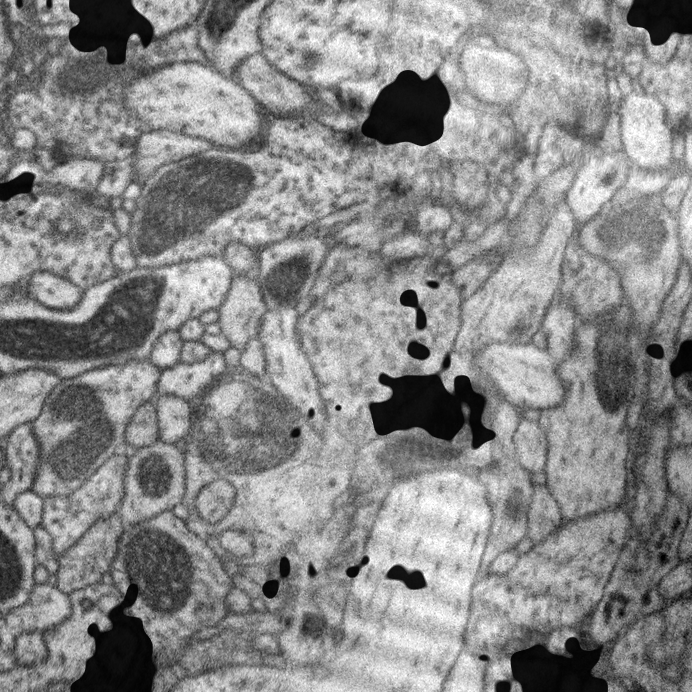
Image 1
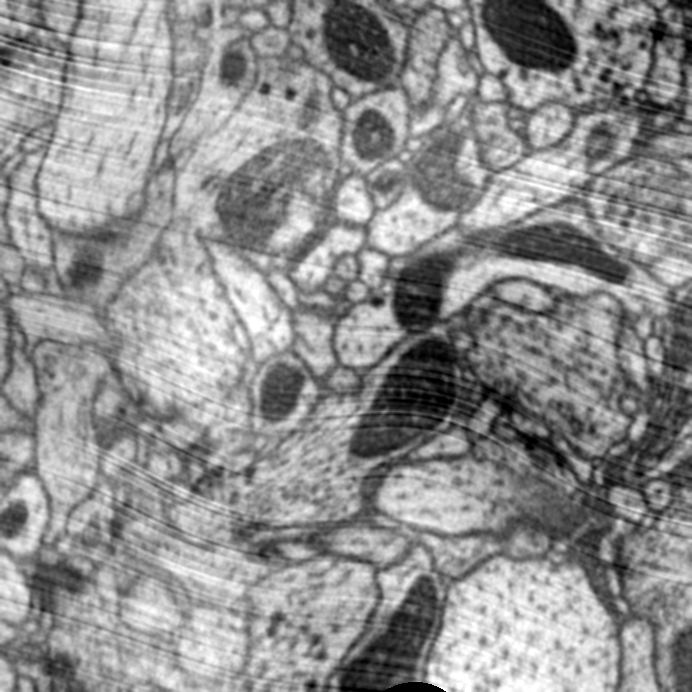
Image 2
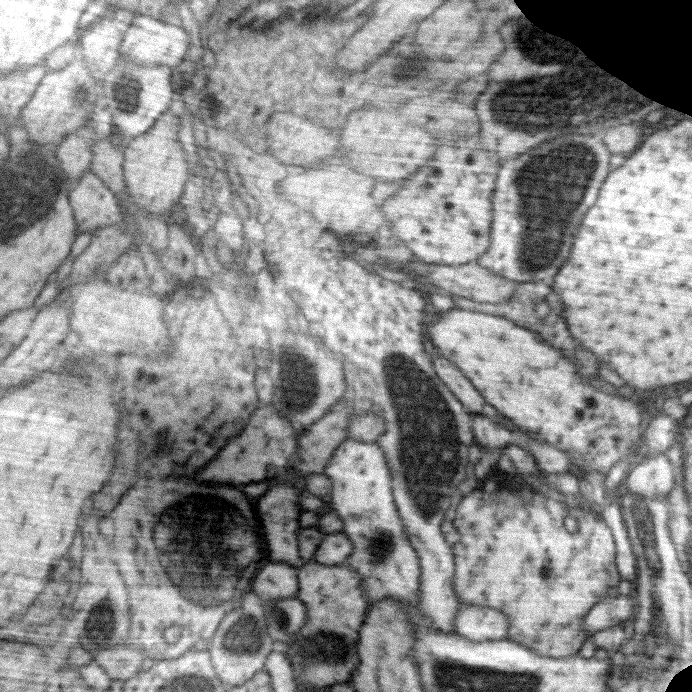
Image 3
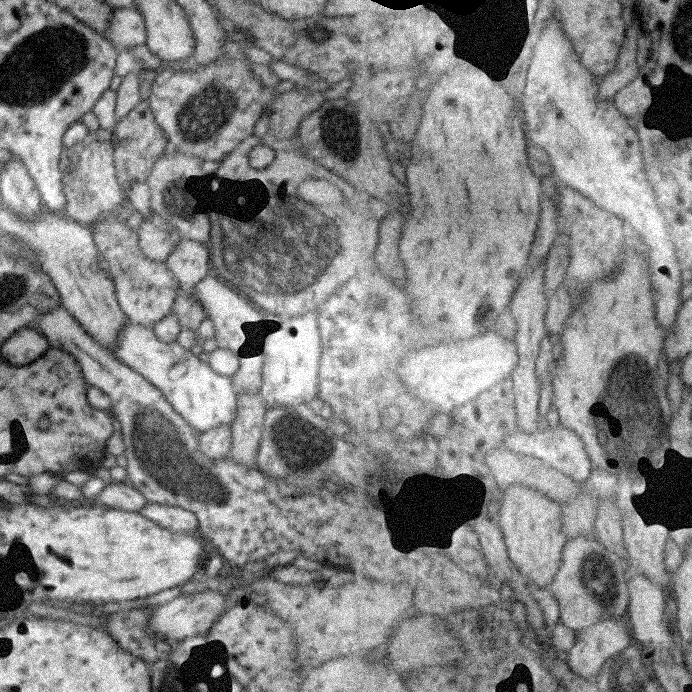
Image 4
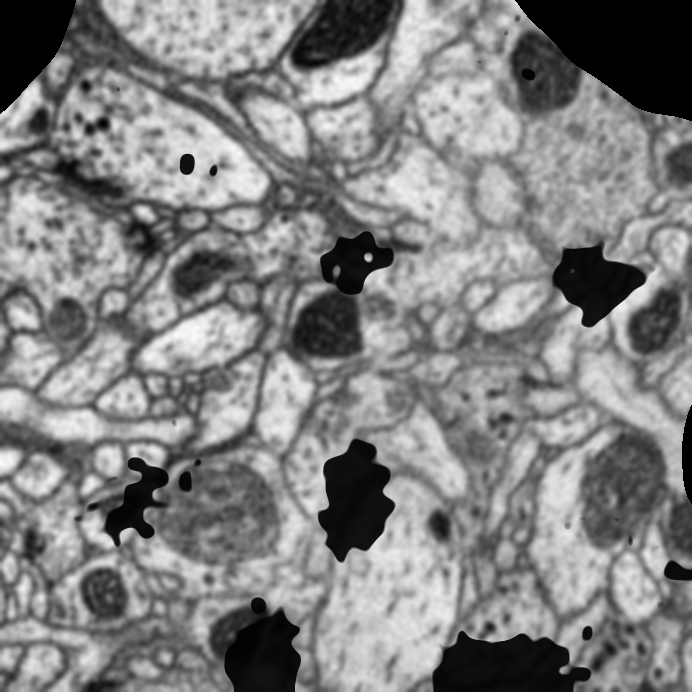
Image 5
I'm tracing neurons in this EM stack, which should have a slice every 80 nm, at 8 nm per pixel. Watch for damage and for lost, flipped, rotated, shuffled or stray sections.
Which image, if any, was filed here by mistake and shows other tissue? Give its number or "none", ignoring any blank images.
none

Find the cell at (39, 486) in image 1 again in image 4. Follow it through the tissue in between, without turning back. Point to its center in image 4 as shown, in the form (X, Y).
(145, 290)

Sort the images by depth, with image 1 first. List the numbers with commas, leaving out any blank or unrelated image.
1, 2, 3, 4, 5

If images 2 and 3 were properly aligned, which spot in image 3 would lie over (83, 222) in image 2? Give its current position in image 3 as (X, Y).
(47, 419)

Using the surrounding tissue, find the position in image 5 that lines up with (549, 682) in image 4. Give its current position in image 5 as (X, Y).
(646, 217)

